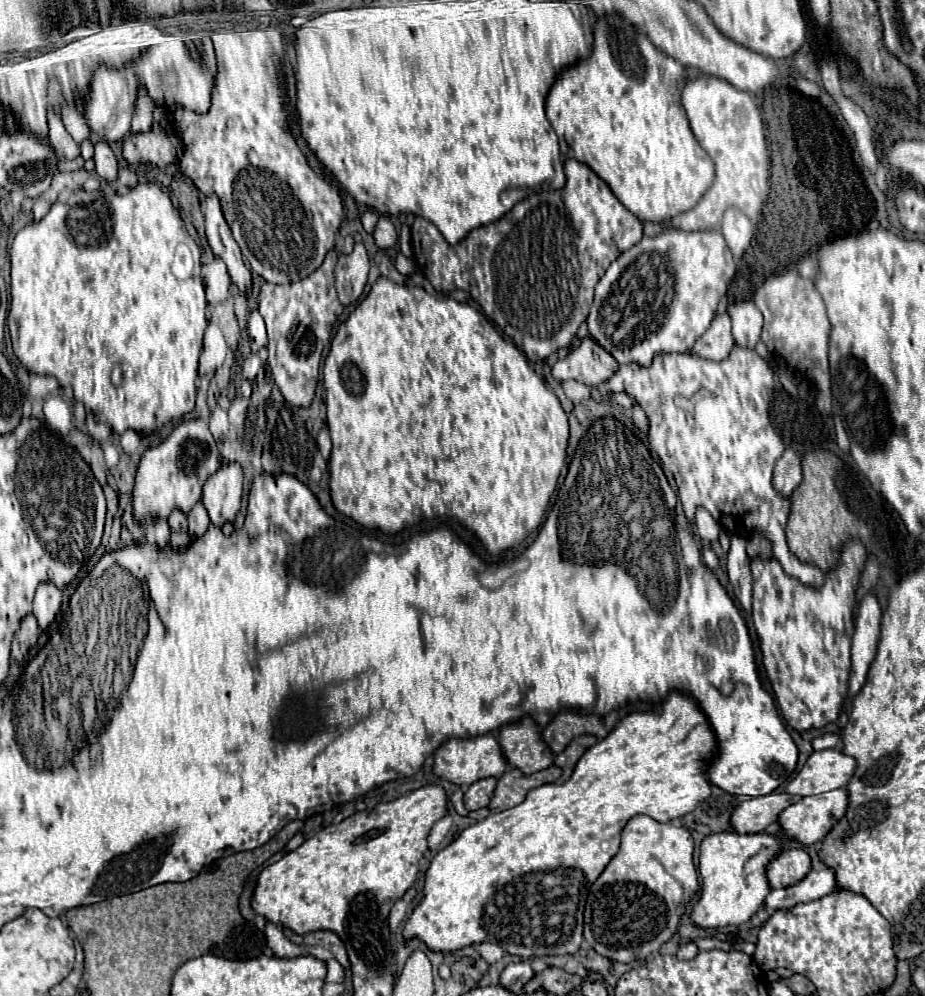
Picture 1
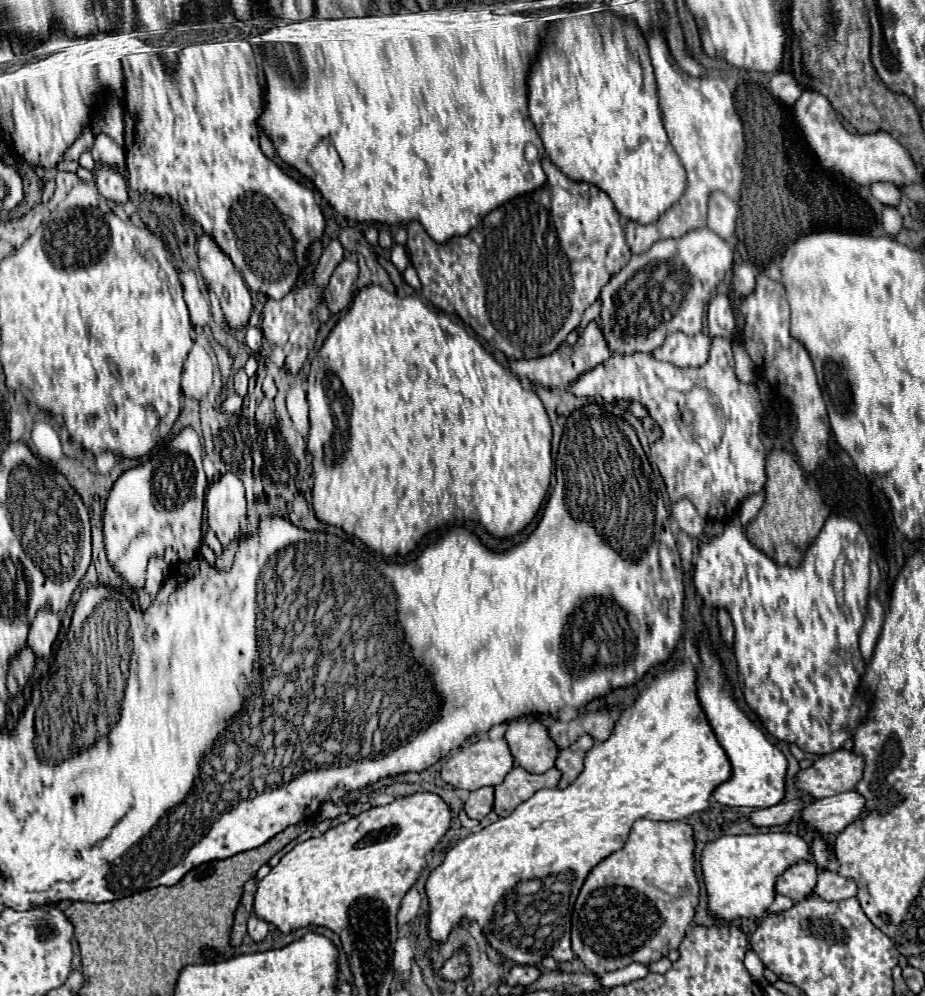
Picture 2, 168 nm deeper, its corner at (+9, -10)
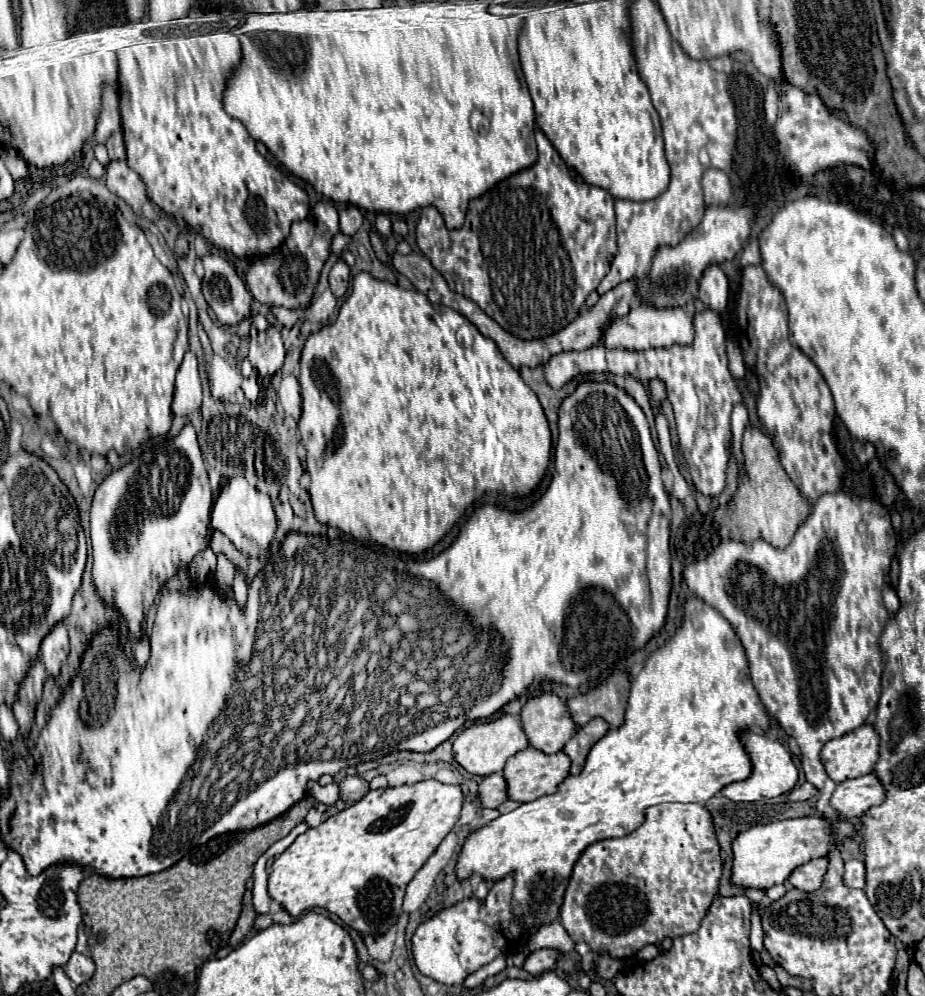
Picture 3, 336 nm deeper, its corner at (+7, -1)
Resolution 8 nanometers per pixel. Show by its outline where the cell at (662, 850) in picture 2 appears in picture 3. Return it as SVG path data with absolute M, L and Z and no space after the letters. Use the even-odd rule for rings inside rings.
M662 803L662 805L654 805L654 807L648 807L646 821L636 831L632 831L630 835L620 837L620 839L602 839L602 841L596 841L596 843L588 845L582 851L580 859L574 863L572 879L568 881L568 887L566 887L566 893L564 893L564 903L562 903L562 909L560 909L560 921L562 921L564 929L568 931L568 935L574 941L586 941L592 947L594 953L610 955L610 957L632 957L646 945L658 945L664 937L674 939L674 937L688 935L688 933L696 931L700 927L704 915L708 913L710 903L718 895L722 867L724 867L724 863L722 863L722 857L720 857L720 845L718 845L718 839L716 839L716 829L712 827L712 815L708 815L708 809L704 805L700 805L700 803Z

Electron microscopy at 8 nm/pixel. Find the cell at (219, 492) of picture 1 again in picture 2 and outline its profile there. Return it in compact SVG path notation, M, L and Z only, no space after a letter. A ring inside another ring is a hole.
M232 472L222 474L214 484L210 484L204 500L206 522L210 530L218 536L222 546L238 540L240 536L240 516L246 514L244 486Z

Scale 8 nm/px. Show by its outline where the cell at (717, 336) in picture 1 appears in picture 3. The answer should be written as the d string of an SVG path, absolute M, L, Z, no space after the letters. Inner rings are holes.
M644 303L632 307L628 315L614 317L602 331L602 345L608 349L628 349L628 351L646 351L646 349L660 349L670 347L674 343L690 345L694 339L694 321L688 317L682 307L672 309L656 309Z

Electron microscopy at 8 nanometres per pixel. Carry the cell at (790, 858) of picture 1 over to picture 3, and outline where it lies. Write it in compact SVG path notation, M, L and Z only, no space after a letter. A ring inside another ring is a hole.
M820 857L820 859L812 859L810 863L798 867L790 877L788 881L800 889L800 891L816 891L820 885L822 885L822 879L824 879L824 873L828 869L828 859L826 857Z

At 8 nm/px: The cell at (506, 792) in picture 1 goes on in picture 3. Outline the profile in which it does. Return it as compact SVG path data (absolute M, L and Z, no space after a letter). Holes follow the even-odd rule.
M528 745L524 751L518 751L506 761L504 777L508 781L508 797L512 801L534 801L538 797L550 795L558 791L558 785L570 775L570 757L564 751L558 751L554 755L544 755L542 751L536 751L532 745Z

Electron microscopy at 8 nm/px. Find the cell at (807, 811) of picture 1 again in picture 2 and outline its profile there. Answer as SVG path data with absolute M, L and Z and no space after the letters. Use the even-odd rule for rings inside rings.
M842 792L842 794L836 794L836 796L830 796L830 798L822 798L822 800L816 800L812 804L808 804L804 810L802 810L802 816L800 816L800 826L804 826L806 830L810 830L812 834L818 832L818 836L834 836L838 832L842 832L852 820L856 820L860 816L864 808L864 798L858 794L858 792Z

